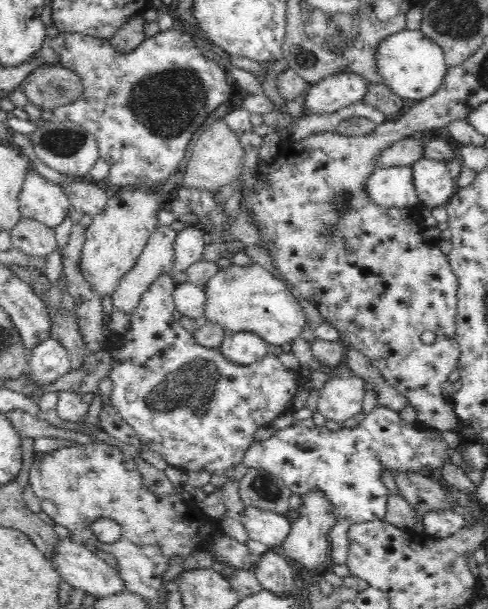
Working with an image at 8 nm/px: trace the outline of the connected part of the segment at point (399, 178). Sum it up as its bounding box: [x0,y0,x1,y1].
[364,166,420,208]

